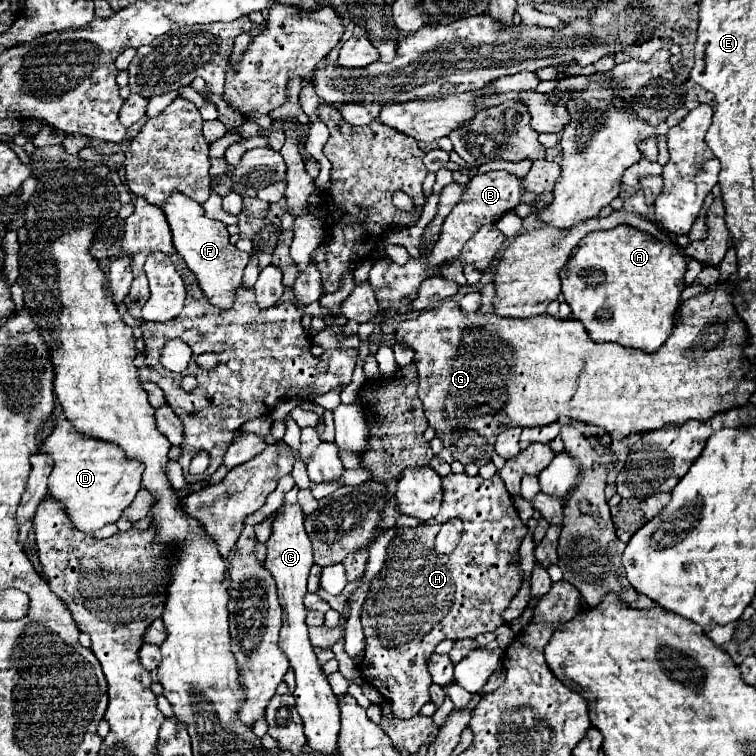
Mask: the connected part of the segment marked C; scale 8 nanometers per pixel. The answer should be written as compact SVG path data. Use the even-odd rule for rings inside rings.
M298 504L284 506L280 514L274 518L272 524L272 536L266 542L268 556L264 566L272 574L278 586L278 600L282 606L282 630L280 630L280 648L286 654L290 666L296 674L296 708L304 722L304 734L308 744L316 752L332 754L336 750L338 730L340 730L340 710L338 710L338 696L332 692L326 674L320 668L320 662L314 654L314 646L308 638L308 626L306 626L306 606L304 606L304 594L306 594L306 580L312 568L312 542L304 530L304 516Z

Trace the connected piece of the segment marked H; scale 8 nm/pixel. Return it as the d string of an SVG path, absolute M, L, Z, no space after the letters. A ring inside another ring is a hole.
M448 474L444 476L442 484L444 498L438 516L420 528L406 528L390 542L386 562L370 582L370 590L360 614L366 636L360 674L392 704L394 716L402 720L416 716L420 708L430 702L428 688L432 678L428 672L428 660L434 648L446 638L476 638L482 632L494 632L506 624L502 612L508 608L522 584L518 548L522 538L528 534L528 526L520 520L512 496L508 494L500 476L496 474L490 480L484 480L482 476ZM446 518L460 518L464 522L464 534L452 554L438 554L434 550L434 538Z

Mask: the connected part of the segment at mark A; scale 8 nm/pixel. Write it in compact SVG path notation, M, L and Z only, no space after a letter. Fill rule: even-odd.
M622 224L612 230L586 234L574 248L574 254L570 256L566 268L560 270L560 280L562 294L572 308L572 318L584 324L586 332L594 342L616 342L626 348L654 352L668 340L674 330L680 310L680 294L686 288L686 284L680 280L684 278L684 272L684 252L660 244L650 234Z

